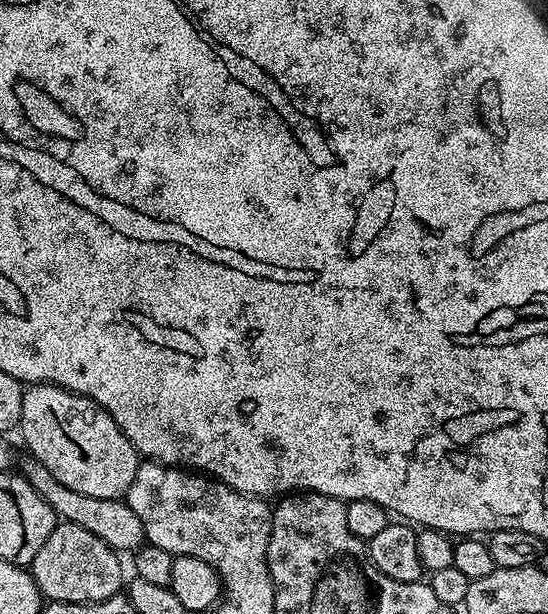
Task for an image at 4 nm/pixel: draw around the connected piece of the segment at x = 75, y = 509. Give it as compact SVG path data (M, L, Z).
M30 454L23 456L20 464L17 464L20 475L23 475L26 481L41 494L41 498L49 503L50 508L60 519L66 523L83 526L85 530L97 534L107 545L118 552L125 552L125 550L133 552L144 545L146 536L141 520L124 499L94 498L89 494L80 494L62 485L35 456Z

